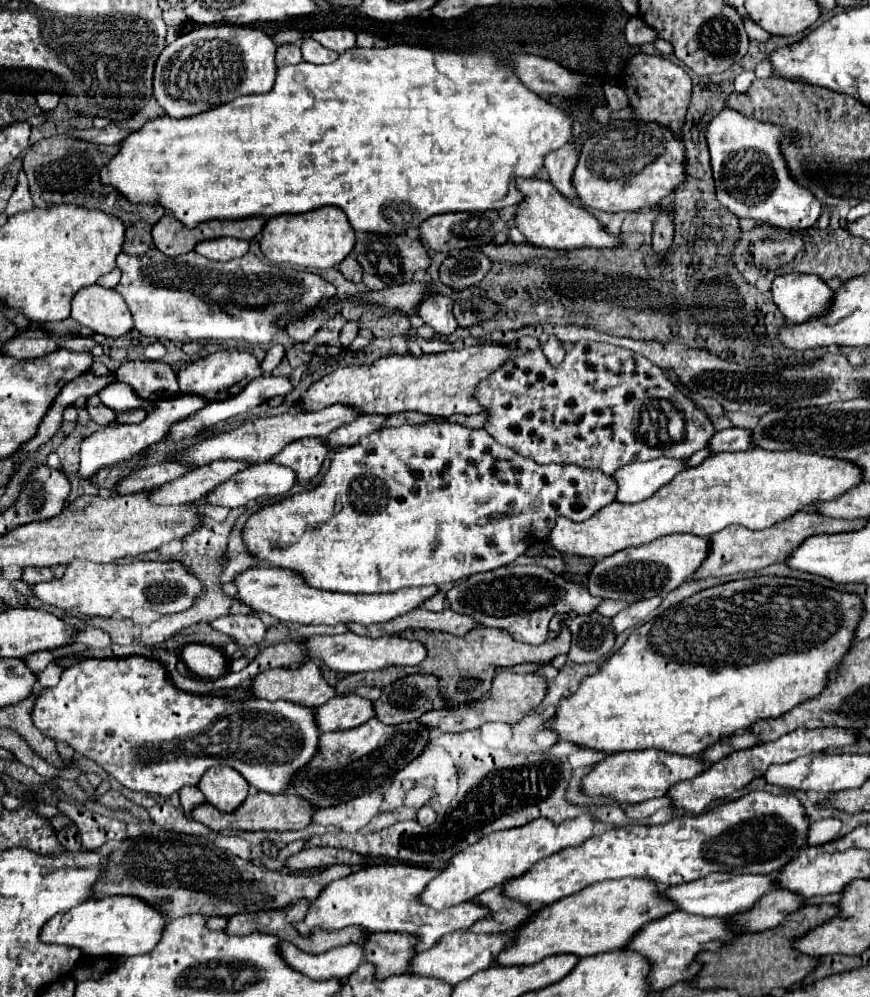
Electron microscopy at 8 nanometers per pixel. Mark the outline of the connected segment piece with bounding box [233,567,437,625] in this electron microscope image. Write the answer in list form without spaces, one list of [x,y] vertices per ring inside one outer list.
[[[251,567],[233,579],[237,587],[237,601],[249,607],[251,613],[271,615],[279,621],[299,623],[299,625],[337,625],[337,623],[383,623],[393,619],[395,615],[403,615],[415,607],[421,607],[425,599],[437,593],[437,587],[419,587],[411,591],[395,591],[391,595],[343,595],[339,591],[319,591],[315,587],[307,587],[299,575],[291,575],[291,571],[275,571],[271,567]]]

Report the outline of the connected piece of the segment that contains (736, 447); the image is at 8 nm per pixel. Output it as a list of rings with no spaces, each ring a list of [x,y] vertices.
[[[737,427],[717,431],[707,445],[711,455],[717,455],[721,451],[745,451],[749,447],[751,441],[747,439],[747,429],[737,429]]]

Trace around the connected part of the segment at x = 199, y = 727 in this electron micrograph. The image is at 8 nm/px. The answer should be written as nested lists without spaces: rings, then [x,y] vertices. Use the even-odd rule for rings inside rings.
[[[132,655],[123,657],[123,659],[83,659],[71,667],[67,667],[61,673],[61,681],[55,687],[47,687],[43,689],[33,705],[31,711],[31,719],[33,725],[45,735],[51,737],[53,741],[63,741],[69,747],[75,749],[75,753],[93,759],[95,763],[99,763],[109,775],[113,775],[121,785],[125,785],[127,789],[133,791],[145,791],[145,793],[155,793],[161,797],[169,797],[171,793],[179,791],[183,785],[197,785],[199,779],[203,777],[203,773],[213,767],[213,765],[229,765],[235,771],[239,771],[249,785],[257,787],[259,791],[267,791],[267,793],[285,793],[291,785],[291,779],[295,775],[295,771],[303,765],[307,765],[307,761],[311,761],[311,755],[315,755],[315,751],[319,751],[319,731],[315,731],[315,723],[311,723],[311,711],[307,707],[295,707],[295,703],[271,703],[265,699],[247,699],[245,703],[229,703],[221,697],[209,697],[209,695],[191,695],[185,693],[181,689],[177,689],[167,673],[167,669],[163,667],[163,663],[149,659],[149,657]]]

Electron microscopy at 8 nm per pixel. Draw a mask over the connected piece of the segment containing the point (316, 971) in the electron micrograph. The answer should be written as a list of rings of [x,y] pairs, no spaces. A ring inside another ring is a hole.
[[[279,943],[279,953],[283,961],[293,969],[303,975],[307,975],[313,981],[325,981],[325,979],[347,979],[359,963],[363,963],[363,949],[355,943],[343,945],[343,947],[333,947],[325,953],[311,955],[301,949],[297,949],[293,943]]]

